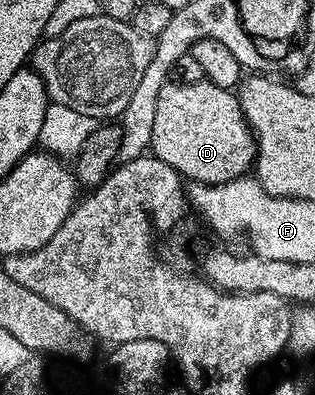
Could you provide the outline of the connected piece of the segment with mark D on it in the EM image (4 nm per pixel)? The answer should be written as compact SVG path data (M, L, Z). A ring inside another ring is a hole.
M207 80L187 85L167 83L160 87L160 95L156 99L156 120L152 122L150 149L153 156L168 163L168 167L172 167L187 182L198 181L194 183L199 186L223 185L238 177L245 177L256 161L254 133L246 122L237 96L231 90L216 87L216 83Z

